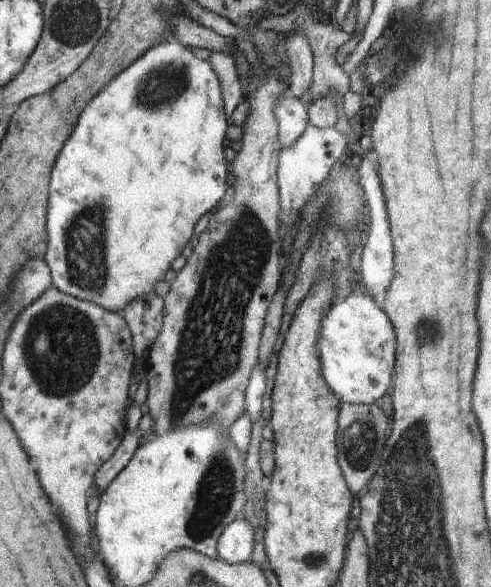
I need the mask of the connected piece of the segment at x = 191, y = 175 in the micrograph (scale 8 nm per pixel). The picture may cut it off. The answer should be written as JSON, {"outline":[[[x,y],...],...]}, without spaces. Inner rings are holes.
{"outline":[[[170,37],[164,43],[150,47],[140,59],[114,77],[80,113],[80,119],[64,143],[58,159],[52,167],[50,177],[50,197],[48,197],[48,213],[46,233],[48,233],[48,247],[44,259],[52,277],[52,286],[62,293],[77,299],[96,303],[104,309],[122,312],[132,301],[153,293],[154,285],[165,278],[168,269],[172,268],[172,261],[180,256],[187,243],[194,241],[195,225],[206,213],[213,211],[219,205],[226,193],[231,175],[226,170],[230,147],[226,142],[226,132],[230,119],[225,114],[222,90],[218,77],[215,76],[212,66],[206,60],[197,60],[191,49]]]}

